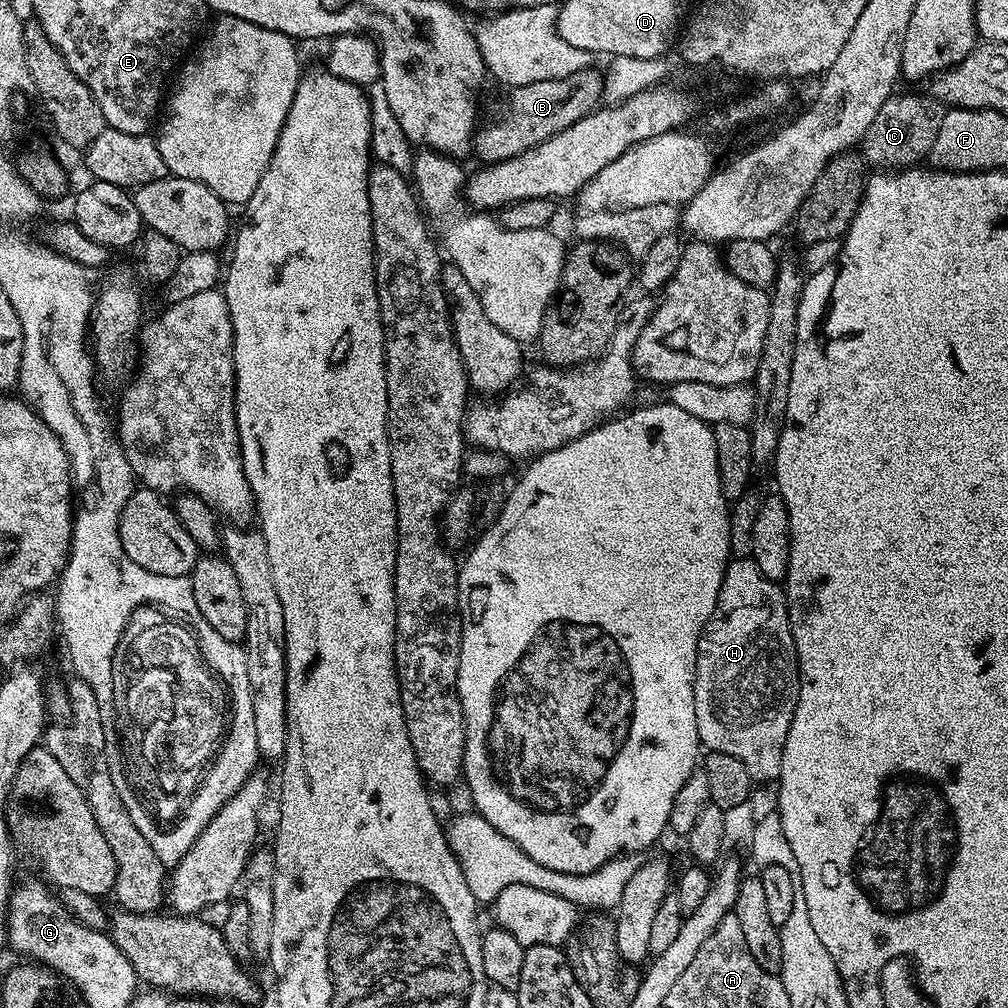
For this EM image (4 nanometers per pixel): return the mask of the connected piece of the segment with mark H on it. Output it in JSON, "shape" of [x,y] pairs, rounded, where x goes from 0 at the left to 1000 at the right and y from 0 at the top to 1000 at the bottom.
{"shape":[[[745,554],[739,556],[727,555],[722,561],[720,569],[716,573],[716,585],[712,585],[712,597],[708,601],[708,609],[702,614],[697,627],[694,628],[692,645],[690,646],[690,672],[688,673],[688,712],[692,720],[694,737],[699,743],[716,748],[724,748],[732,752],[746,769],[747,775],[773,775],[776,764],[776,744],[780,740],[780,728],[784,724],[784,716],[788,712],[788,704],[794,688],[794,658],[790,656],[790,642],[782,616],[782,592],[779,584],[771,576],[762,575],[752,565],[750,557]]]}

